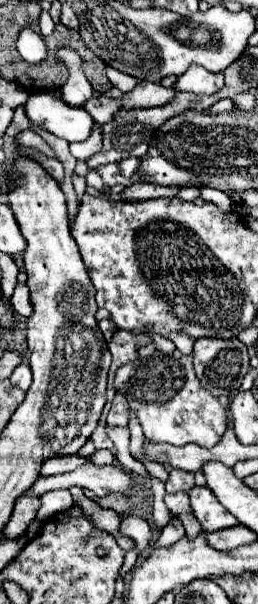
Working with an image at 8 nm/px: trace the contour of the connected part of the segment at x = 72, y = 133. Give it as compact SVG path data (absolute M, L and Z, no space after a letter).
M47 92L29 96L25 114L33 124L67 142L83 142L91 134L93 120L83 108L59 102Z

